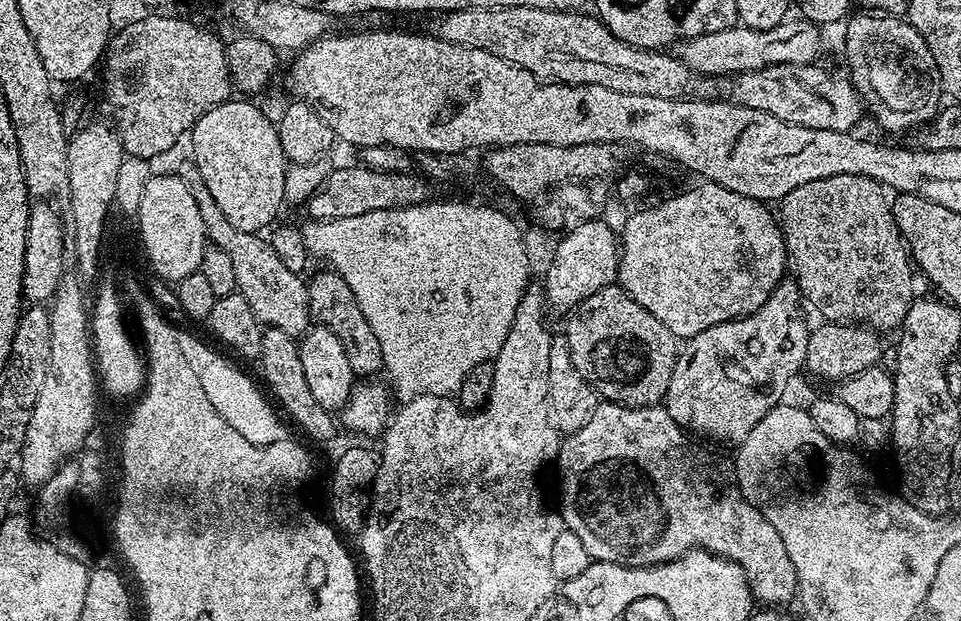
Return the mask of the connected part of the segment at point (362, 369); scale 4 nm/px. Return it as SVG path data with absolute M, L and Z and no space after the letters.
M323 270L316 272L307 281L308 305L312 311L311 319L316 324L326 326L326 330L331 330L338 337L338 342L346 349L346 358L350 358L352 371L360 378L372 378L377 371L383 369L382 346L378 342L378 334L374 334L374 329L370 327L370 322L366 322L366 317L362 314L358 306L358 298L354 298L354 290L346 286L346 278L339 276L337 272Z

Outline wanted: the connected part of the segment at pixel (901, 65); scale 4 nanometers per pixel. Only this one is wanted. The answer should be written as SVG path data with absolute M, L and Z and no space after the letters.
M860 10L847 17L843 28L847 75L867 115L869 112L888 132L909 133L936 117L942 107L938 66L922 34L907 19Z

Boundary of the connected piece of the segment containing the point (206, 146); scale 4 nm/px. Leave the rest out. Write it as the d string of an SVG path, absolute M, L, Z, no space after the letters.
M229 98L223 104L216 104L210 110L206 110L206 114L202 114L202 118L198 118L198 122L192 127L190 133L190 141L192 140L191 159L198 166L198 170L202 174L202 182L206 182L206 187L210 189L210 194L214 198L214 202L218 202L218 210L222 210L222 214L226 214L226 218L230 218L230 222L234 222L234 226L238 226L238 230L246 230L257 234L263 233L273 223L272 219L280 212L280 207L285 207L286 201L284 198L284 169L286 161L284 151L282 150L282 142L277 125L263 112L260 108L255 108L252 102L244 98Z

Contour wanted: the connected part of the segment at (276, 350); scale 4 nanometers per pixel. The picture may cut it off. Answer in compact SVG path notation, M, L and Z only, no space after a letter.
M264 328L262 350L258 357L259 364L260 372L264 375L265 382L268 383L267 391L270 393L271 399L279 405L283 415L289 421L292 419L312 440L328 440L335 434L336 424L332 421L335 420L333 413L326 411L319 404L314 398L309 384L306 383L306 373L302 370L302 358L297 337L288 336L277 328Z

